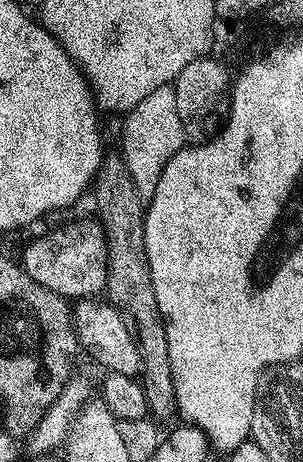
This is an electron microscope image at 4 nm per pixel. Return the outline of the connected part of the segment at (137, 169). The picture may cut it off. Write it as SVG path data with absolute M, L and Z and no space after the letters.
M173 86L155 88L151 96L139 100L139 104L135 104L135 108L124 115L123 122L125 127L121 130L121 150L125 153L125 166L133 177L134 188L145 200L152 199L169 162L187 142Z

